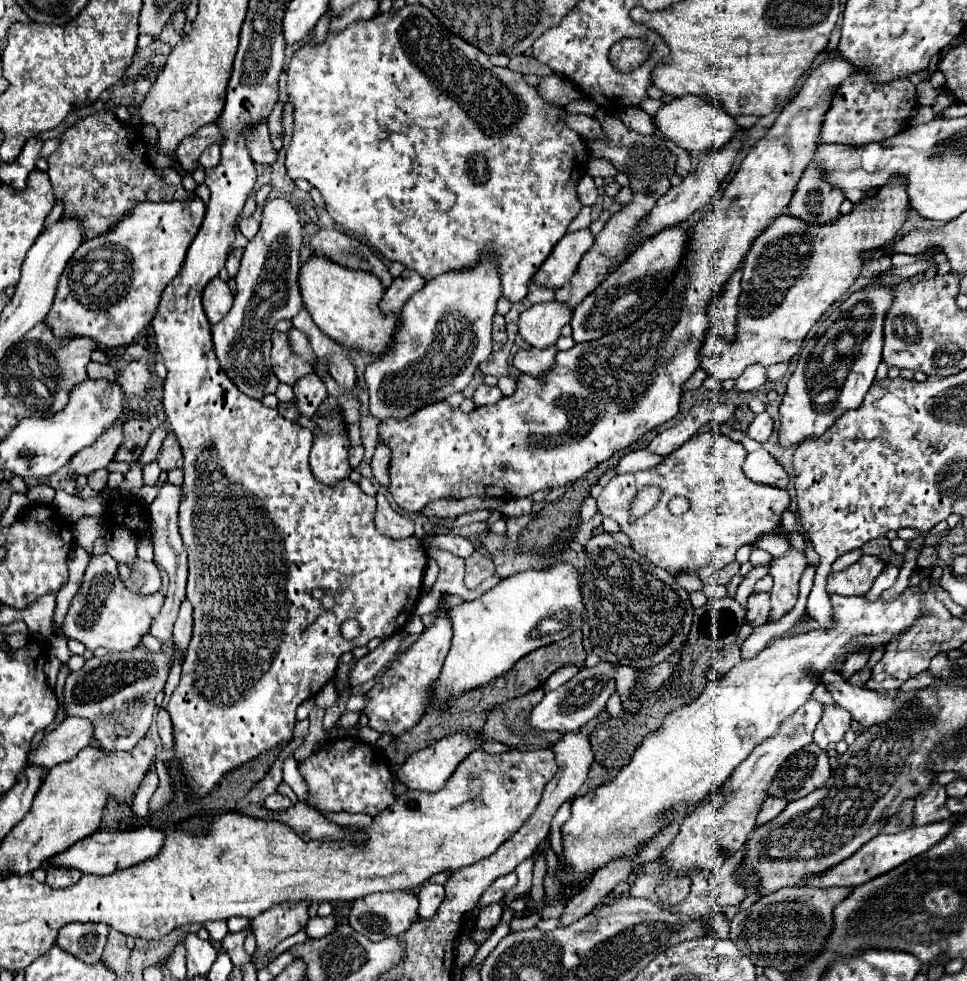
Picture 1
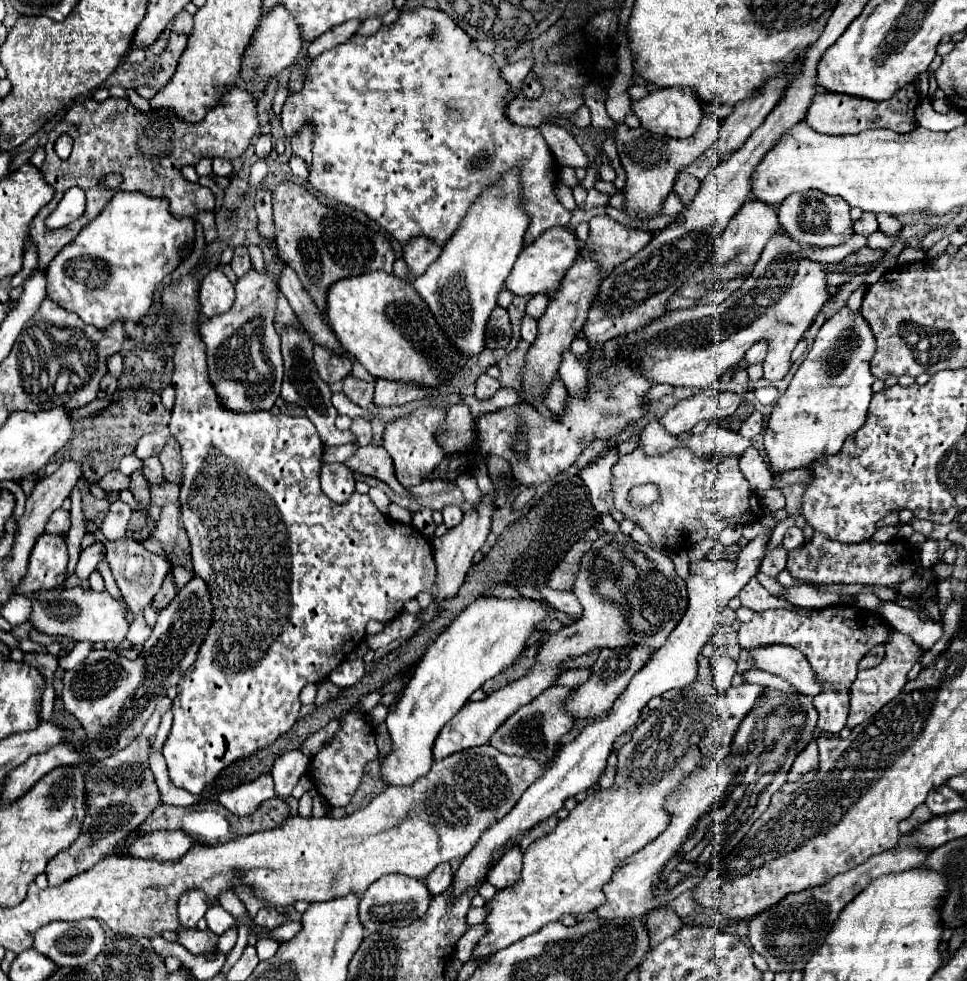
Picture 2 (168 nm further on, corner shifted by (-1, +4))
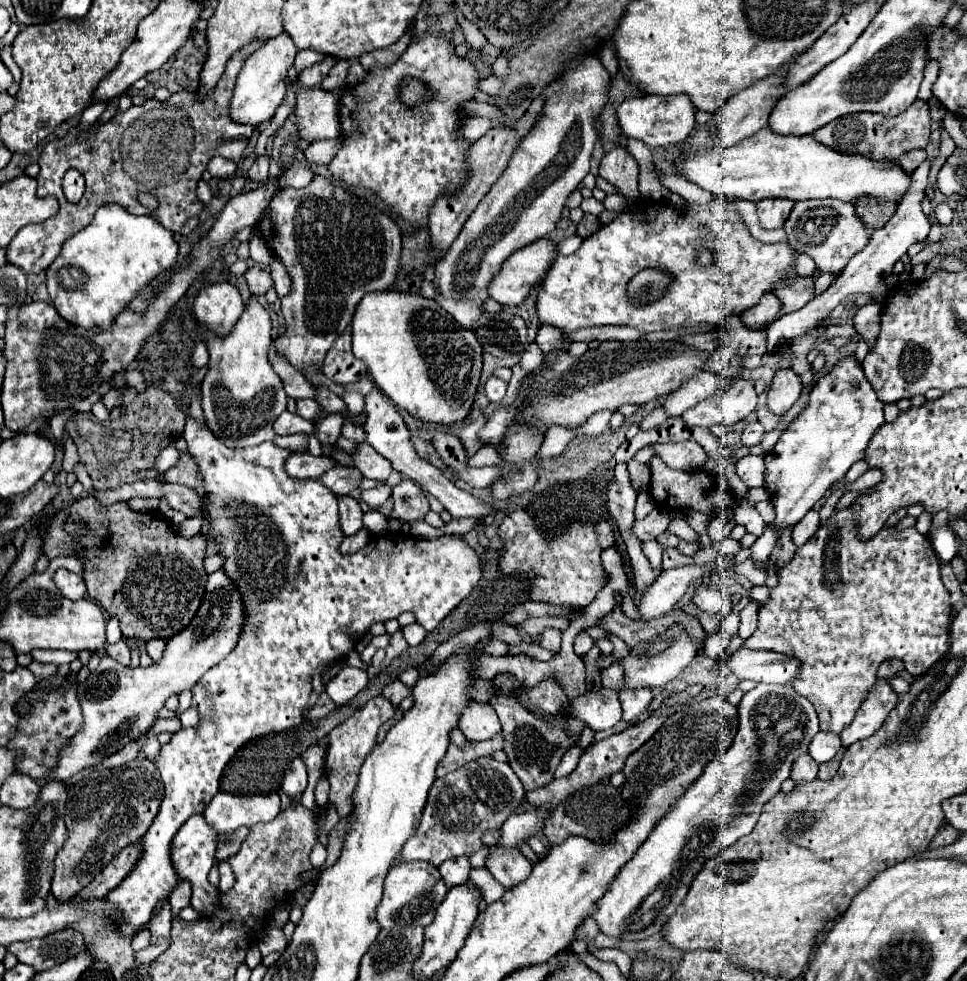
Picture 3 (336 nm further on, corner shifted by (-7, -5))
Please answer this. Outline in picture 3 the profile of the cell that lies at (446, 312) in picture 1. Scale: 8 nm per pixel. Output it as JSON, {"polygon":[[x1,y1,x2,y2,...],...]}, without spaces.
{"polygon":[[585,57,575,71,565,71,543,91,545,117,521,141,505,173,469,215,445,259,435,265,435,301,465,329,473,329,473,323,483,317,489,283,501,273,507,257,555,229,565,199,589,173,589,159,597,139,593,119,601,113,607,91,609,73,597,57]]}

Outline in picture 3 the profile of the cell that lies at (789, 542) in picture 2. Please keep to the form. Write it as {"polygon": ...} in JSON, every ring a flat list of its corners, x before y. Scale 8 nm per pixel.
{"polygon":[[809,511,795,527,793,527,793,543,797,547,805,545,809,541,809,537,813,537,813,533,819,529,819,513,817,511]]}

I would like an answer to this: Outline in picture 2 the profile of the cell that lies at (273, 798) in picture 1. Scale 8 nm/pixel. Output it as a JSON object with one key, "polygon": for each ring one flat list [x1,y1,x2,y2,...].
{"polygon":[[289,750,285,754,281,754,271,770,271,776,275,780,275,792,281,798,287,798,291,794,291,790,295,788,295,784,299,782,299,778,307,772,309,768,309,760,301,750]]}

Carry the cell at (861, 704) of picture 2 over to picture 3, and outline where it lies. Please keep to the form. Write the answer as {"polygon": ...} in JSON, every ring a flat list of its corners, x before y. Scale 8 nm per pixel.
{"polygon":[[893,677,877,679,877,685,869,689,869,697,861,703,861,709,857,711,853,723,839,735,843,747,849,747,865,737,871,737,883,725,885,717,897,705,897,693,891,687,891,679]]}

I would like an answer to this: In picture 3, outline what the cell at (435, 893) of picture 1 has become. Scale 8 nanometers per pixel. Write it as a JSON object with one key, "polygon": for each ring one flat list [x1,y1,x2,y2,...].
{"polygon":[[455,857,455,859,447,859,439,865,439,873,441,879,445,881,445,885,449,889,453,889,455,885,461,885,469,879,469,857]]}

